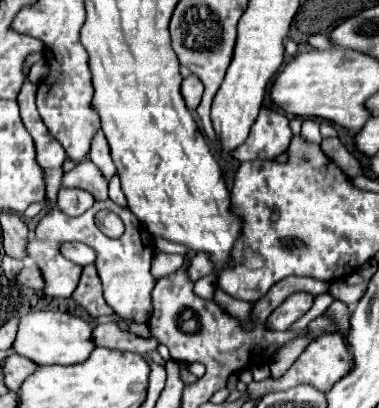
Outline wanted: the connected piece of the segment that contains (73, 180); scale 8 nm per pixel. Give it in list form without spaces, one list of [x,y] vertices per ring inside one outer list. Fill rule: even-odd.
[[[82,160],[74,170],[64,172],[60,186],[86,190],[94,196],[94,200],[108,200],[108,184],[90,160]]]

